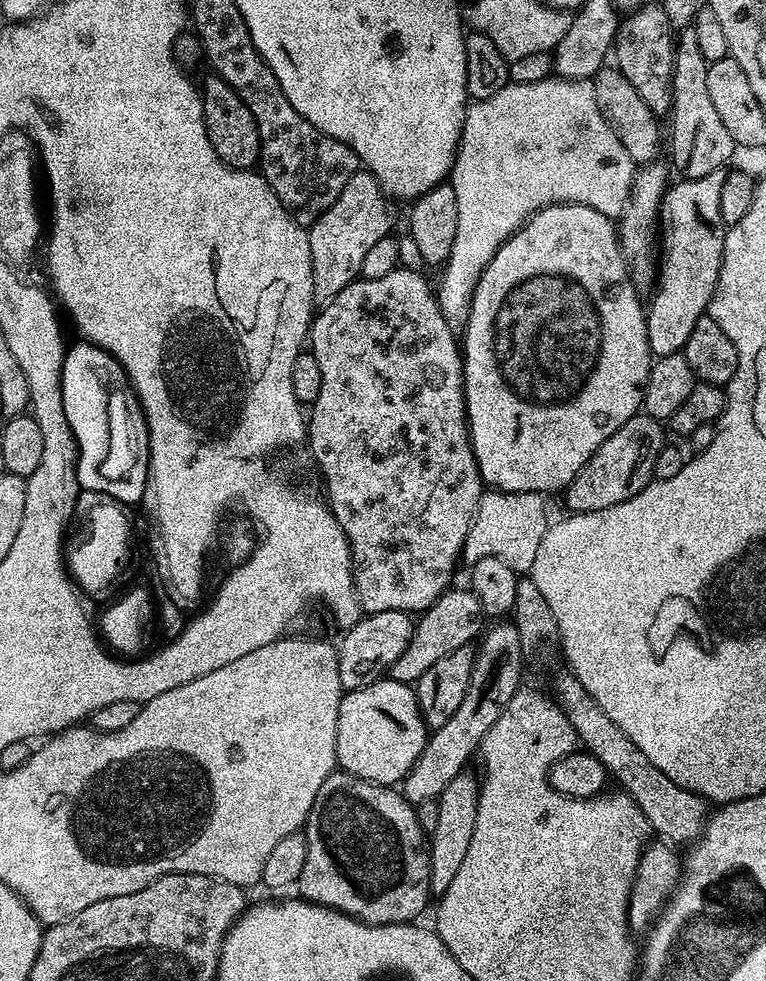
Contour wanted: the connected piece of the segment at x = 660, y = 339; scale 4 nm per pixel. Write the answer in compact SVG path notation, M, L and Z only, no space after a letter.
M724 168L714 170L711 174L706 174L706 178L680 178L680 181L673 183L668 191L664 193L664 201L660 203L660 219L658 221L658 275L654 281L654 291L652 296L652 305L649 303L646 308L648 318L648 345L652 351L653 357L659 358L669 356L675 352L683 353L686 346L686 338L690 338L690 330L694 330L694 322L702 318L708 311L708 304L712 301L712 291L716 288L716 279L722 266L724 257L724 234L726 226L722 222L722 182L726 182L726 171Z

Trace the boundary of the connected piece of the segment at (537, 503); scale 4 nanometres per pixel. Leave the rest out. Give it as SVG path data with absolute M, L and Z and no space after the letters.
M485 491L480 497L476 517L472 519L472 525L466 534L463 563L471 566L482 562L482 558L497 556L518 574L531 573L538 546L542 546L542 538L550 523L544 500L545 497L539 492Z

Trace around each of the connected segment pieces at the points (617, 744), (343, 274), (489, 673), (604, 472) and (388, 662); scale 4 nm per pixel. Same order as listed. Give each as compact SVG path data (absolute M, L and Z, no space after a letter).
M564 670L557 674L552 692L556 706L566 714L570 726L574 726L576 739L583 751L598 758L609 777L620 783L617 785L628 793L638 810L646 814L646 822L650 822L653 833L676 846L695 842L708 823L709 801L678 786L678 782L670 782L670 778L666 778L666 774L662 774L662 770L658 770L658 766L654 766L654 762L650 762L650 758L646 758L646 754L642 754L642 750L638 750L638 746L634 746L634 742L630 742L630 738L626 738L626 734L618 730L618 725L610 722L606 710L602 710L602 706L598 706L598 702L590 698L586 686L578 682L572 671Z
M357 170L350 182L334 198L334 202L321 214L315 223L309 225L312 277L314 278L313 305L329 304L347 284L360 276L360 267L370 246L374 246L392 229L393 201L386 198L380 184L367 170Z
M511 622L493 624L496 625L489 632L487 629L475 645L476 657L470 674L470 686L466 686L466 694L458 710L454 710L454 715L448 719L446 726L435 729L429 735L422 754L404 776L402 791L414 806L437 799L442 790L446 790L446 786L454 782L456 775L469 767L468 759L477 755L480 743L486 738L490 726L498 722L502 710L506 710L510 698L514 698L514 694L522 686L520 675L524 672L526 657L516 625Z
M647 414L631 416L621 428L614 430L598 450L578 470L575 478L569 482L562 493L562 499L568 503L567 511L593 512L606 510L606 506L618 506L618 502L626 502L626 498L634 498L646 485L654 479L654 462L666 445L664 439L665 425Z
M398 610L361 615L359 622L341 635L344 637L336 648L341 689L365 688L381 679L406 650L412 637L413 627L413 617Z

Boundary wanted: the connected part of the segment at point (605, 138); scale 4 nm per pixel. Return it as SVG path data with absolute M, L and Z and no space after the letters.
M549 78L542 82L526 82L525 84L513 84L509 82L498 90L498 94L490 94L490 98L472 100L466 110L466 118L462 126L460 135L460 145L456 151L456 161L452 163L450 173L450 183L454 190L454 198L458 198L458 234L454 234L454 246L450 250L450 258L439 269L440 285L435 285L436 301L442 310L442 318L446 318L446 326L457 334L463 333L470 306L472 305L472 295L494 254L506 243L518 229L527 222L536 212L541 212L544 208L552 204L581 204L590 206L590 210L598 210L598 214L606 214L613 218L618 218L628 205L628 199L632 193L632 177L634 175L634 165L630 154L622 147L622 142L618 142L618 134L614 134L612 127L602 118L602 110L598 110L598 98L594 94L594 86L591 80L566 80L563 78Z

